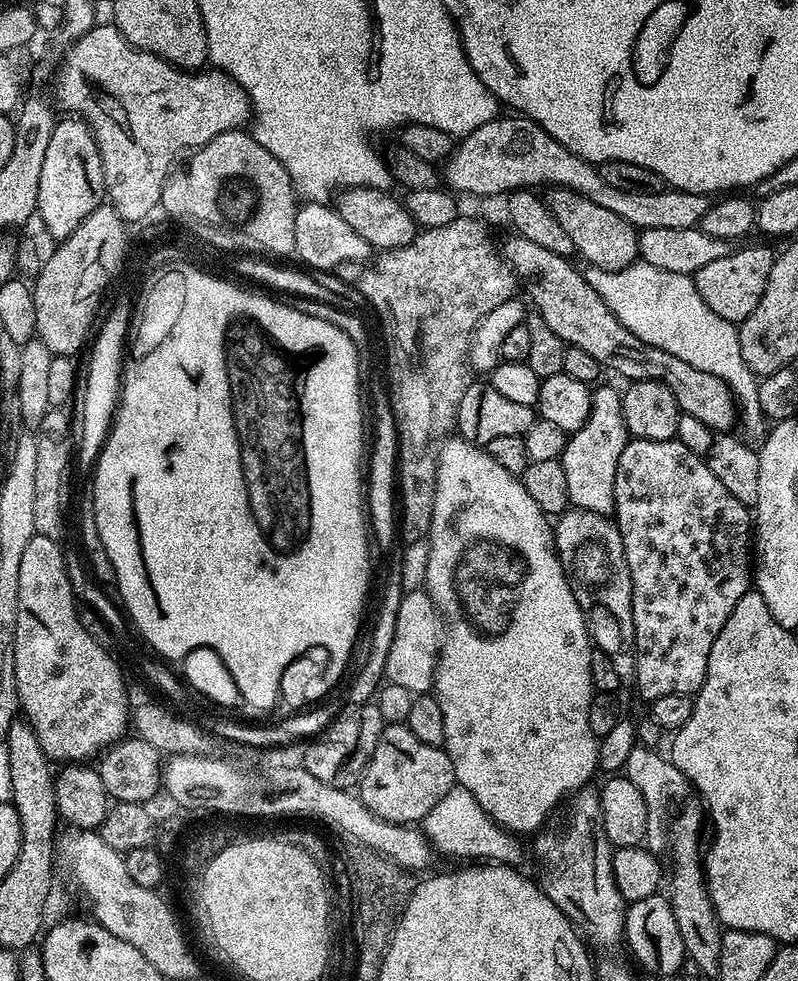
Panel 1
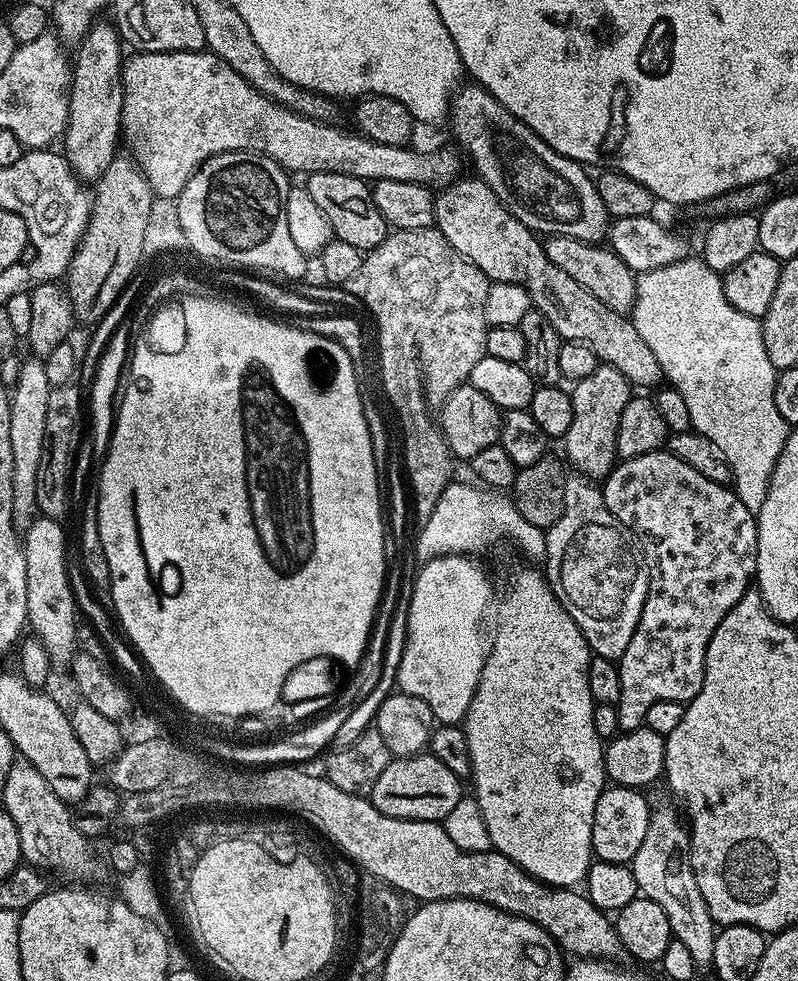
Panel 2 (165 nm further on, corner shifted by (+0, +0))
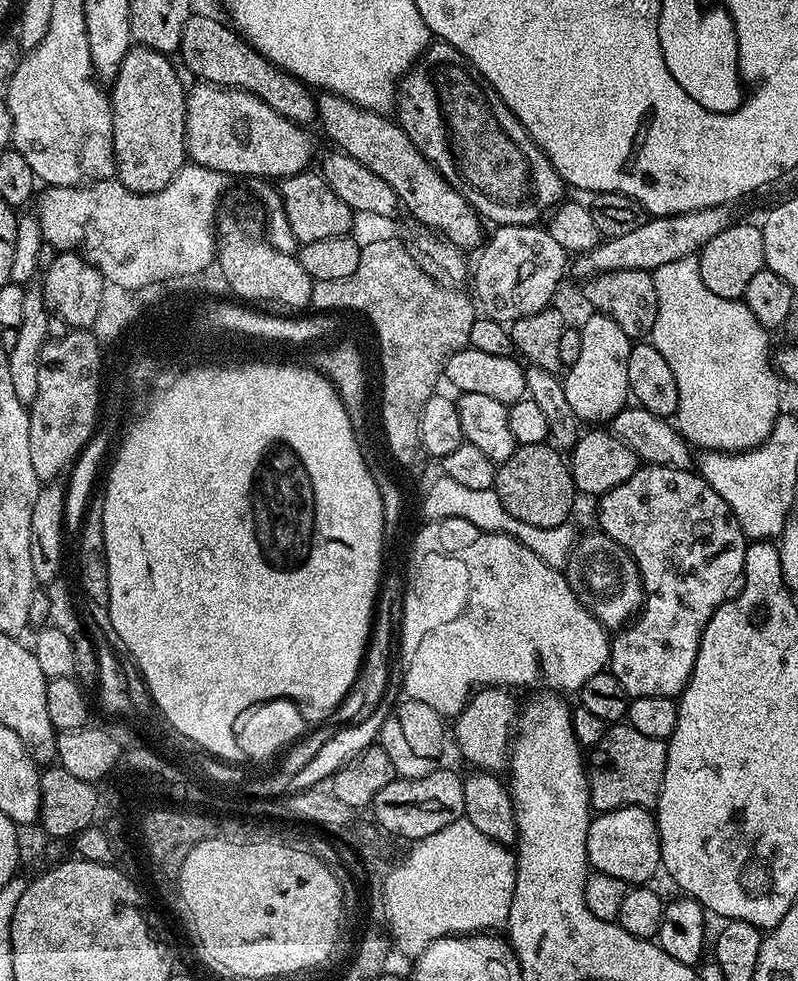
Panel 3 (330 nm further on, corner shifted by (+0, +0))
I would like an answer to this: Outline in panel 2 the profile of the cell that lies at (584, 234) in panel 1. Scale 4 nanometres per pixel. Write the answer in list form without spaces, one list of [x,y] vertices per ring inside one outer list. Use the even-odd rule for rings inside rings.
[[[468,82],[457,91],[452,98],[451,124],[452,132],[461,144],[459,147],[466,156],[468,151],[473,166],[480,171],[477,172],[479,179],[484,180],[490,190],[494,190],[496,197],[504,203],[504,208],[510,210],[518,222],[537,234],[559,234],[589,242],[600,242],[607,237],[610,217],[606,206],[602,206],[602,198],[598,198],[595,179],[591,175],[588,177],[589,169],[577,160],[558,154],[542,137],[536,136],[534,130],[527,128],[517,116],[510,114],[510,110],[503,108],[485,88]]]

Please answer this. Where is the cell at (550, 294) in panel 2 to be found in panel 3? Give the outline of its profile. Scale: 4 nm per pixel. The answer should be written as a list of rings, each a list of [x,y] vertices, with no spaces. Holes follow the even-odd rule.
[[[325,91],[320,95],[315,97],[318,124],[320,120],[325,134],[336,143],[333,145],[339,151],[362,162],[366,170],[374,170],[378,178],[389,183],[398,194],[401,205],[412,211],[412,216],[418,223],[428,227],[425,229],[435,230],[441,237],[446,238],[448,243],[455,244],[461,250],[476,250],[481,247],[480,213],[458,189],[452,187],[449,180],[441,178],[437,168],[420,153],[414,142],[410,142],[410,138],[401,130],[395,119],[358,106],[353,100],[347,100],[334,92]]]

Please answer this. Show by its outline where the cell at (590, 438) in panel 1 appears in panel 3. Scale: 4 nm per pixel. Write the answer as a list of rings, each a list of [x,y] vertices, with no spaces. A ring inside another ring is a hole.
[[[597,311],[588,315],[592,316],[586,317],[584,324],[579,325],[582,347],[578,354],[578,362],[567,365],[562,383],[566,390],[566,398],[579,420],[611,422],[630,400],[626,362],[630,358],[634,340],[626,334],[626,330],[622,330],[622,326],[618,326],[618,322],[614,322],[614,318],[603,316]]]

